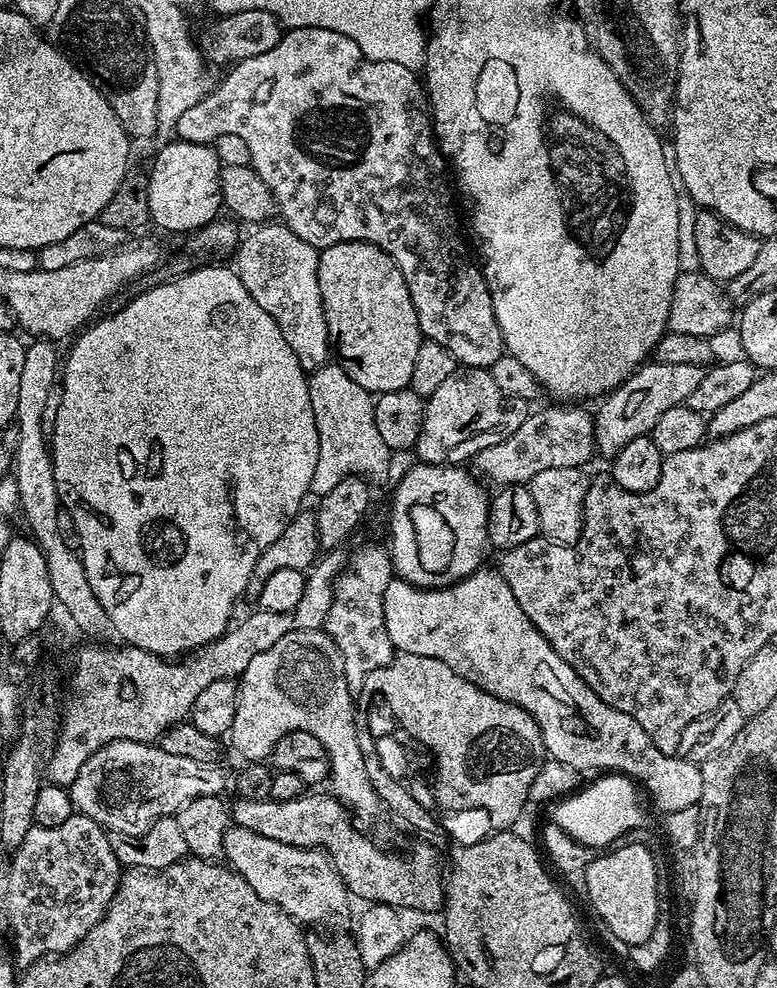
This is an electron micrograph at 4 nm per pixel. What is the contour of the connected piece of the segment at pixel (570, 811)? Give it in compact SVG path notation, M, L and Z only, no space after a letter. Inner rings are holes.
M620 773L602 774L591 780L594 781L588 786L583 785L547 805L549 823L562 828L572 839L592 850L615 845L631 829L649 825L648 812L635 781Z

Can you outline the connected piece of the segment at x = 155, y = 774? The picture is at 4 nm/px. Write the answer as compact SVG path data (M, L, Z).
M119 740L100 747L82 764L78 778L70 785L73 809L77 813L98 822L100 827L117 835L141 836L159 817L173 816L190 804L194 798L217 796L230 784L224 764L195 761L180 754L167 753L158 744L144 744Z

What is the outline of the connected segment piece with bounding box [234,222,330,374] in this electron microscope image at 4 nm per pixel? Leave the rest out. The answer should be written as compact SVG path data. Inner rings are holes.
M265 222L253 227L241 239L235 253L236 277L250 290L250 298L278 322L282 338L298 358L305 373L329 363L328 327L322 306L322 290L318 290L318 262L320 252L310 242L302 242L282 222Z

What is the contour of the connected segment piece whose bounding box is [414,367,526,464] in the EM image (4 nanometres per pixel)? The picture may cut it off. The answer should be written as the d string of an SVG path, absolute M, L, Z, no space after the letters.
M461 367L425 399L422 430L414 449L415 459L425 464L443 464L446 460L444 452L452 452L459 444L475 436L484 436L487 432L518 430L525 415L525 401L502 394L489 369Z

